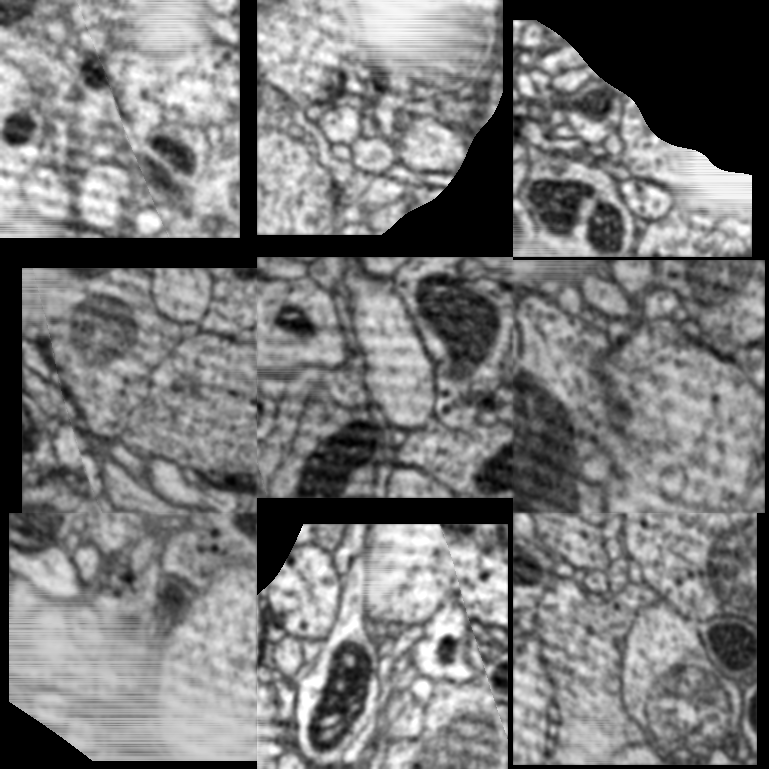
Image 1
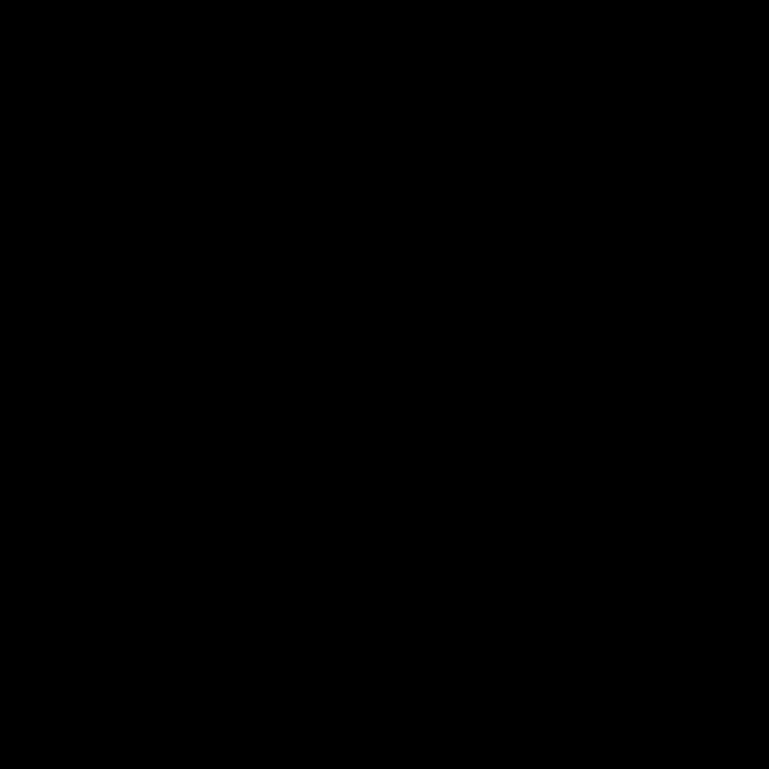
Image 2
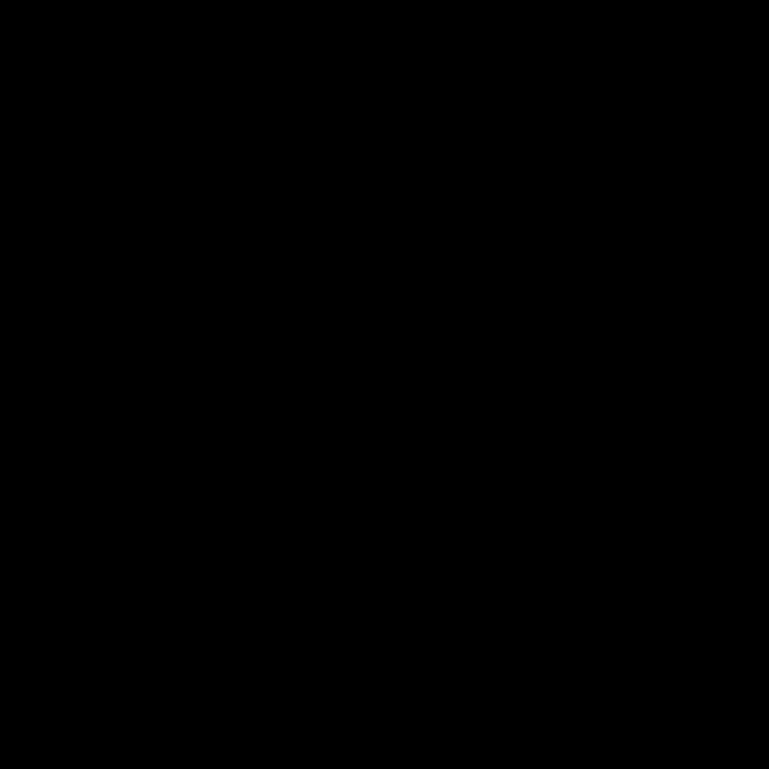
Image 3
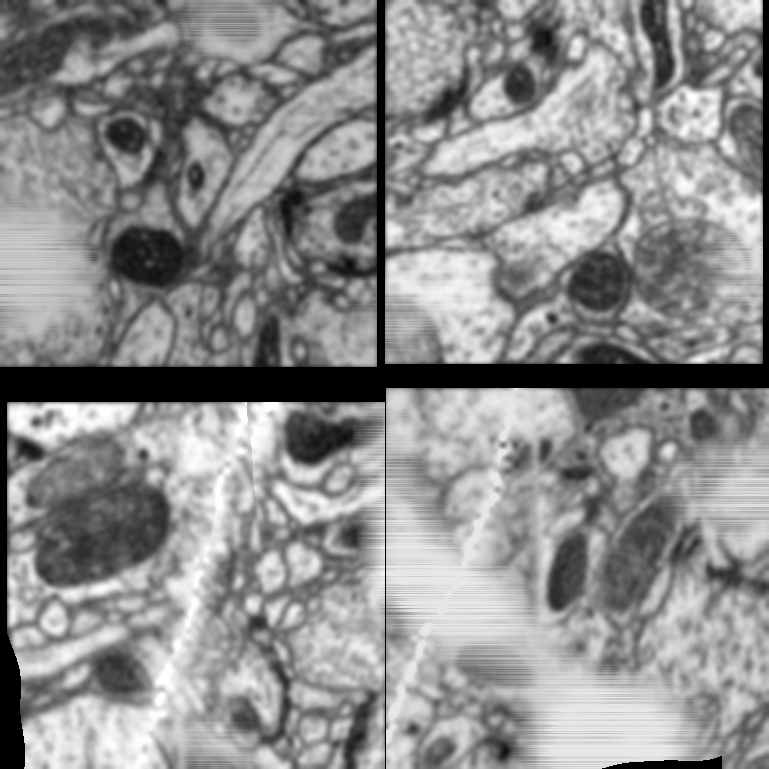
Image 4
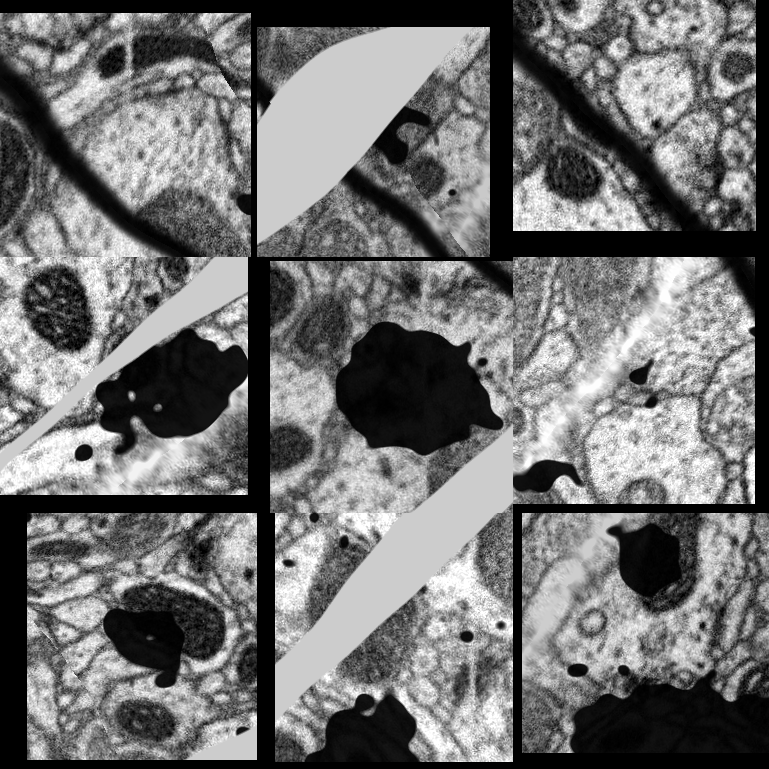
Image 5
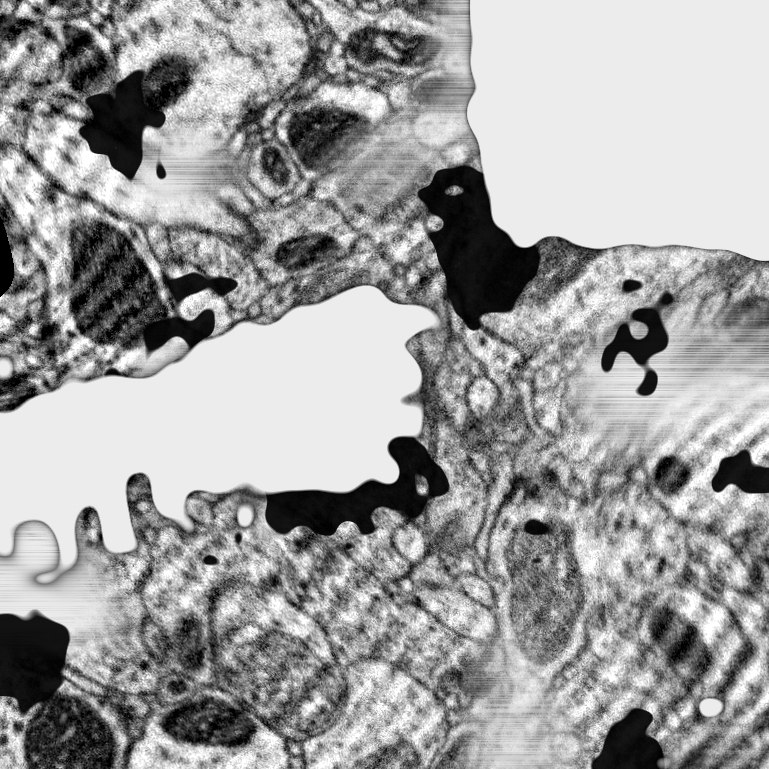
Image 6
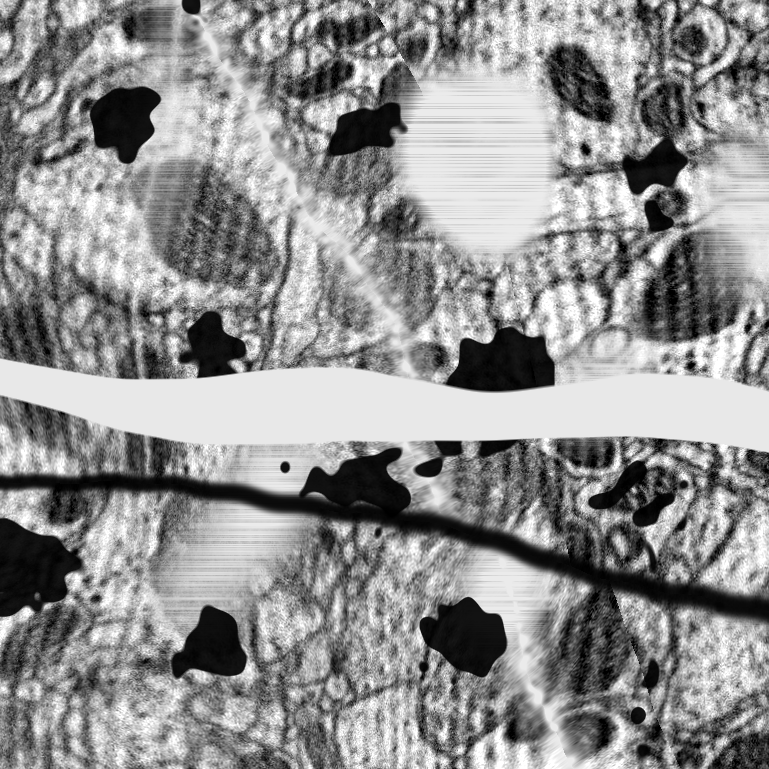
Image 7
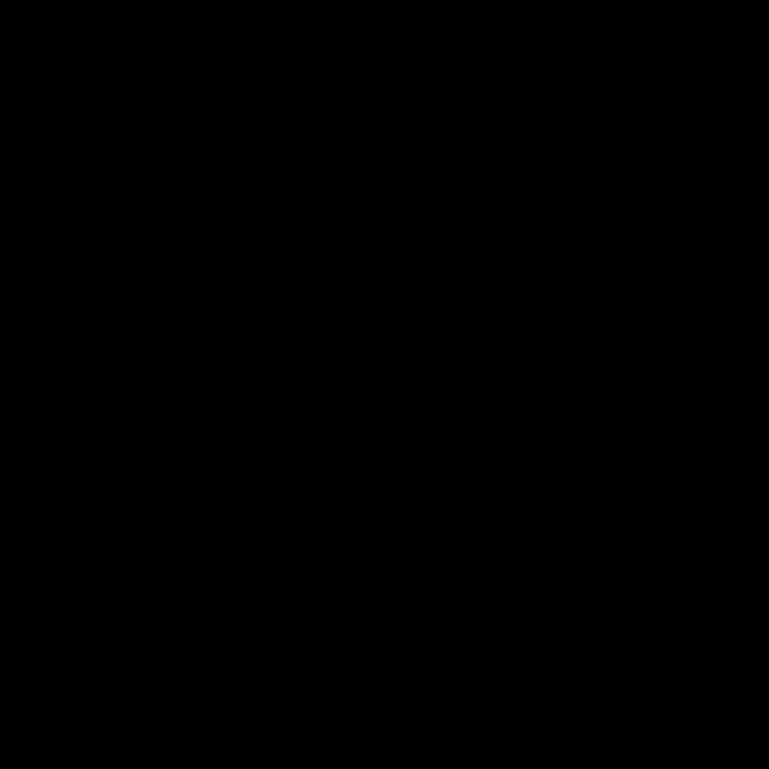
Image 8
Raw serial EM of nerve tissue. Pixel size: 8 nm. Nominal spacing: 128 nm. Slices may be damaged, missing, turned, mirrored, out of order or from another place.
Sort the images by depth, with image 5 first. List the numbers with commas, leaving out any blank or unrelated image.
5, 7, 6, 1, 4

